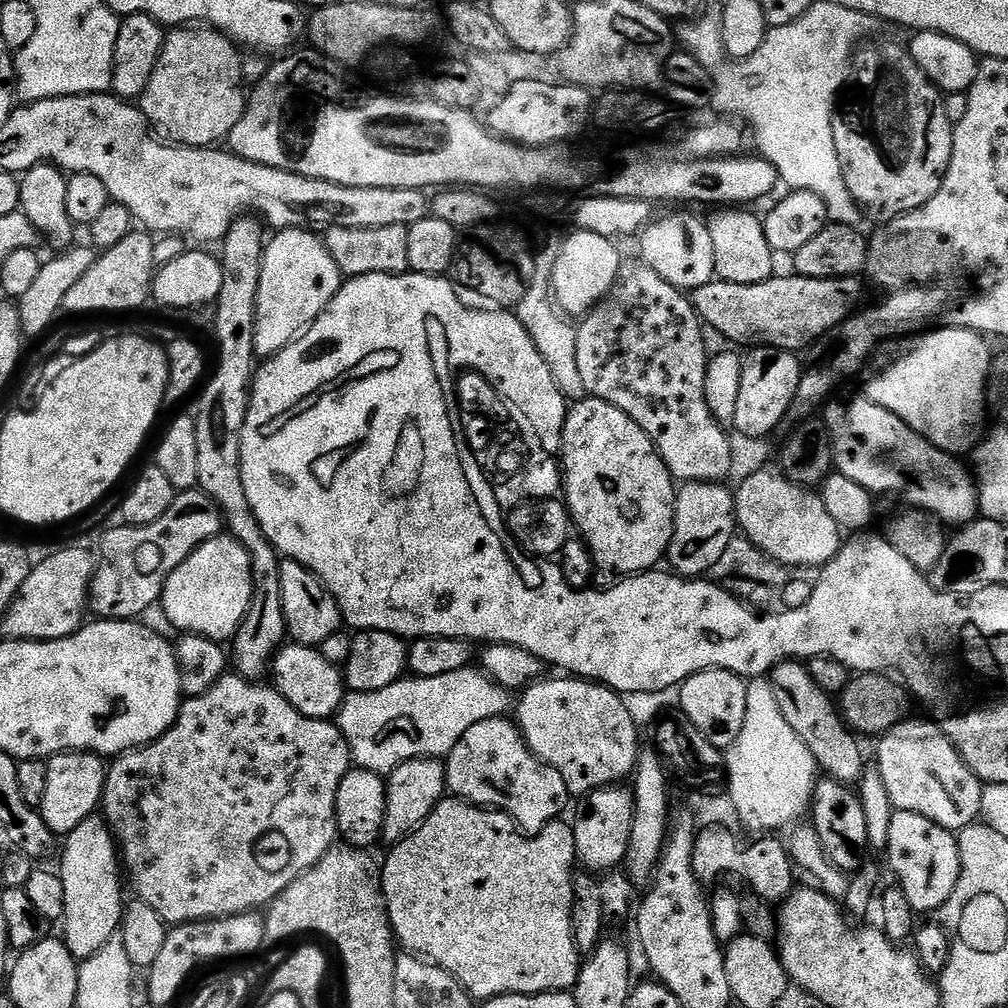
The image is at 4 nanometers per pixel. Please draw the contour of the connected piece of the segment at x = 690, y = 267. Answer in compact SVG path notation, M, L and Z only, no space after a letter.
M672 212L669 216L653 219L652 223L639 233L639 259L644 261L650 270L658 270L670 286L681 290L701 288L712 283L716 276L714 266L714 242L710 230L703 219L691 216L688 212Z

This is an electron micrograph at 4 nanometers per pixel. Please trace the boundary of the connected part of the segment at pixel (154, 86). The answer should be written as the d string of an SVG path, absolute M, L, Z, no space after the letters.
M180 26L175 30L169 31L164 38L164 45L160 51L158 58L158 66L154 66L154 74L150 74L150 82L146 86L146 90L141 94L138 101L138 107L144 114L145 120L148 122L149 129L159 139L173 145L183 146L186 148L206 148L209 146L219 145L230 134L230 130L234 130L234 126L238 126L238 122L242 118L246 107L246 85L244 83L244 75L240 69L242 63L241 49L237 47L233 41L229 40L222 32L217 32L215 28L207 26Z

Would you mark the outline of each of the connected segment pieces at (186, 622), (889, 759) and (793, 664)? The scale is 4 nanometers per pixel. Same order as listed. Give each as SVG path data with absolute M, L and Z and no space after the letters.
M221 534L198 546L168 576L162 609L179 631L217 642L231 641L252 605L252 555L231 535Z
M909 718L901 724L896 724L889 732L879 737L880 749L876 752L875 763L882 774L882 782L886 782L886 792L890 794L893 809L898 812L913 812L922 814L922 818L930 818L947 832L959 834L964 828L980 820L982 810L982 790L984 784L970 770L970 766L960 752L950 742L950 738L940 728L939 723L928 720Z
M784 660L776 665L770 673L772 687L778 695L778 706L782 706L782 714L794 734L806 742L810 754L814 754L821 773L831 779L852 786L864 775L866 761L860 749L857 733L844 722L837 701L829 696L826 690L818 686L812 677L812 669L807 663L799 660Z

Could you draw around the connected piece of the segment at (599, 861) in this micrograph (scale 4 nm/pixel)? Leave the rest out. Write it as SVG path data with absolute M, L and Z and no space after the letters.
M609 786L606 788L597 788L595 792L589 792L587 796L583 797L579 801L580 804L576 808L576 820L574 819L574 823L572 824L572 829L574 830L574 842L576 843L576 854L581 865L585 864L585 869L591 870L596 874L605 874L612 869L619 869L621 865L627 861L628 858L628 847L630 846L630 830L634 826L634 806L636 805L633 793L631 791L628 792L624 789L624 786Z

